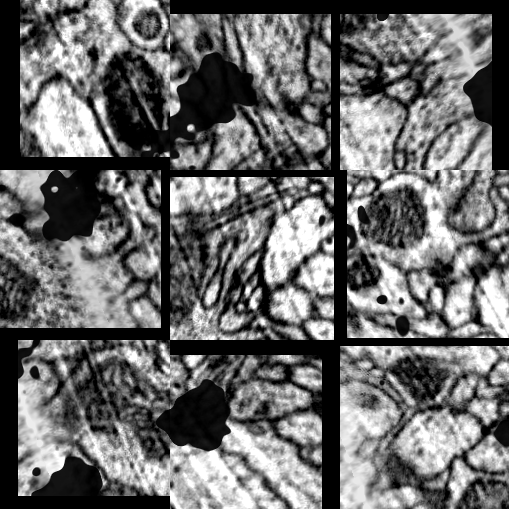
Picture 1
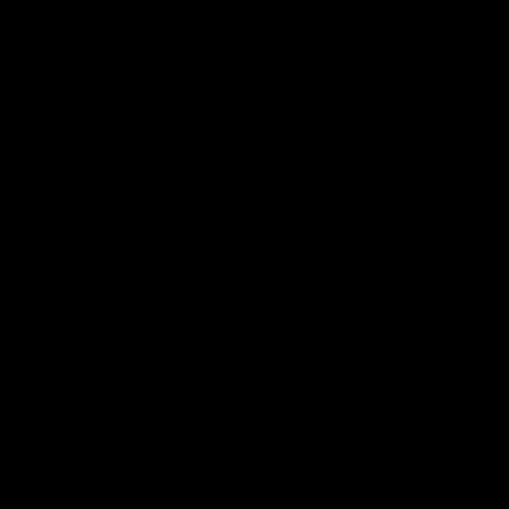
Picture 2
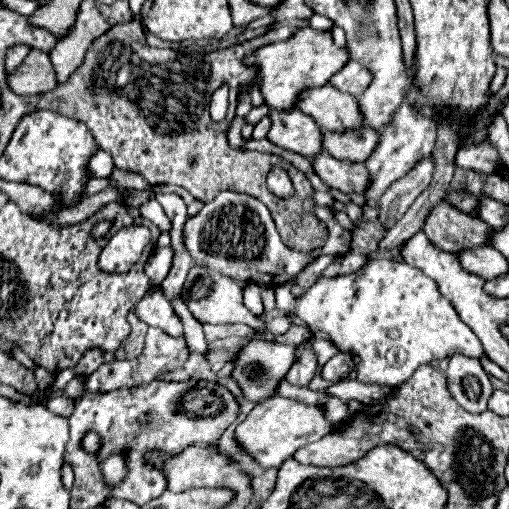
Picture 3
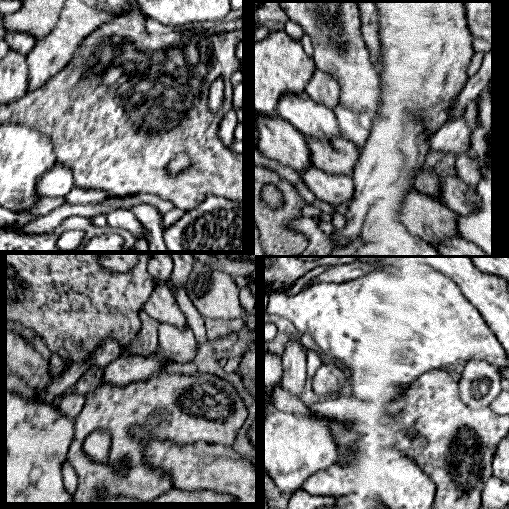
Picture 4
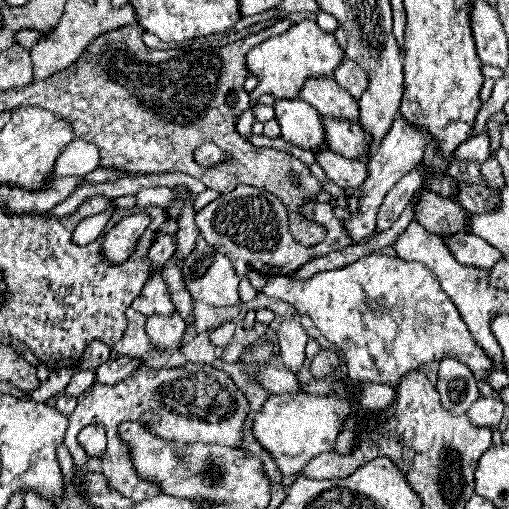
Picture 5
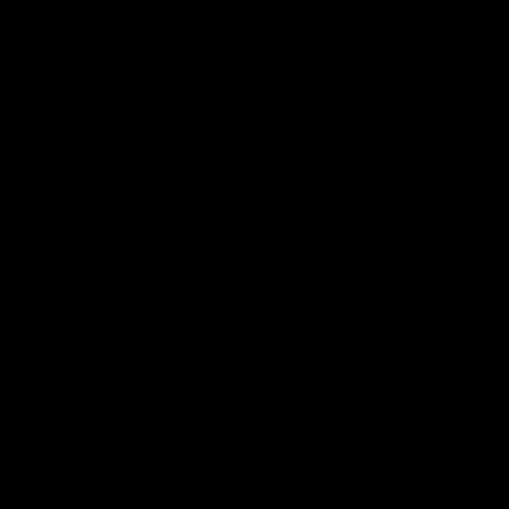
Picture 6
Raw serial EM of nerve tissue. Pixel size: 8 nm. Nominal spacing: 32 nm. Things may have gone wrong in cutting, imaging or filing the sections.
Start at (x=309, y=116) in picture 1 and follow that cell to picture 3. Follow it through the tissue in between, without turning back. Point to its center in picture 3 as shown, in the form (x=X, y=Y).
(x=508, y=111)

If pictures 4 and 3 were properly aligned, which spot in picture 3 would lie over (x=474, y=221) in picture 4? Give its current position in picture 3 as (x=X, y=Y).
(x=499, y=230)

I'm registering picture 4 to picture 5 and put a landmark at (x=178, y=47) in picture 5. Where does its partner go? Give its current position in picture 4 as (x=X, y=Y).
(x=178, y=31)

